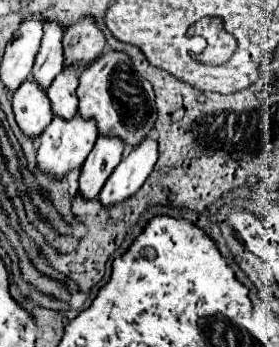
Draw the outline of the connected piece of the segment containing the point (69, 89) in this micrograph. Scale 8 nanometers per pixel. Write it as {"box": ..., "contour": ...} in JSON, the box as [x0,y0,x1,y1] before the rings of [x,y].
{"box":[48,65,80,119],"contour":[[[68,65],[62,69],[62,73],[58,73],[54,83],[50,85],[48,97],[54,115],[72,119],[78,113],[78,97],[76,97],[78,77],[80,77],[80,67]]]}

